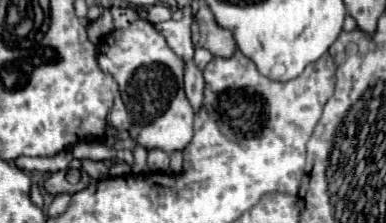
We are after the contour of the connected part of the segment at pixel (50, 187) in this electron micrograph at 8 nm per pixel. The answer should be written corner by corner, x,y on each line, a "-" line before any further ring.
57,171
57,173
51,173
51,175
45,179
43,187
45,187
45,191
47,191
49,195
57,195
57,193
71,193
71,195
73,195
73,193
85,189
87,183
89,183
89,175
87,175
85,171
83,171
83,175
81,175
81,181
75,183
75,185
71,185
71,183
65,179
65,171

